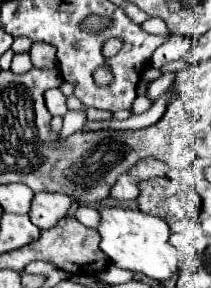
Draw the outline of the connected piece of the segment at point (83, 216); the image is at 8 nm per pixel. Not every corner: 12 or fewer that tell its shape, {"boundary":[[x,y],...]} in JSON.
{"boundary":[[91,206],[77,208],[77,220],[89,228],[99,226],[99,216]]}

